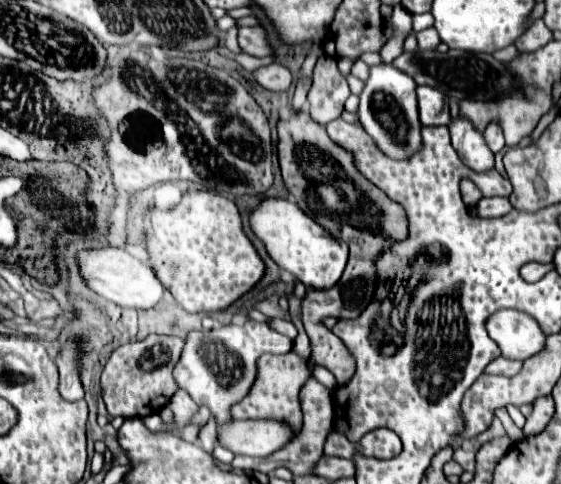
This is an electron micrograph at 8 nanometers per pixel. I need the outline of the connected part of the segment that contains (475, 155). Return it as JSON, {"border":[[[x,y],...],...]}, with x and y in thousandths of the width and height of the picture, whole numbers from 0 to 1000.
{"border":[[[816,238],[802,250],[799,267],[813,316],[834,345],[848,353],[866,353],[881,345],[881,316],[866,308],[866,287],[859,283],[859,271],[845,262],[841,250]]]}

